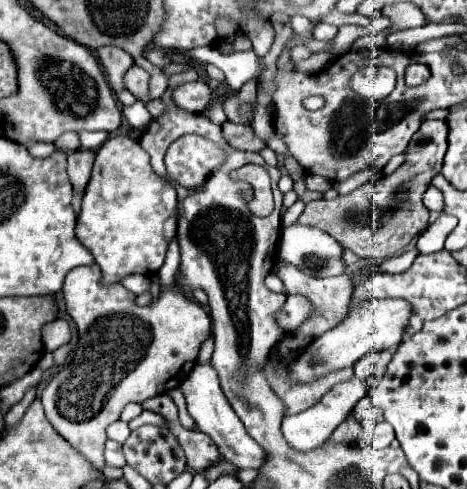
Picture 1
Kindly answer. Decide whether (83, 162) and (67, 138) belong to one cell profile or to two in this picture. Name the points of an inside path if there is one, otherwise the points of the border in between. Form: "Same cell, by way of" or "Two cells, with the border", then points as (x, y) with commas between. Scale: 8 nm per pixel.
Two cells, with the border (67, 154), (70, 152), (75, 152), (75, 150), (81, 149)

